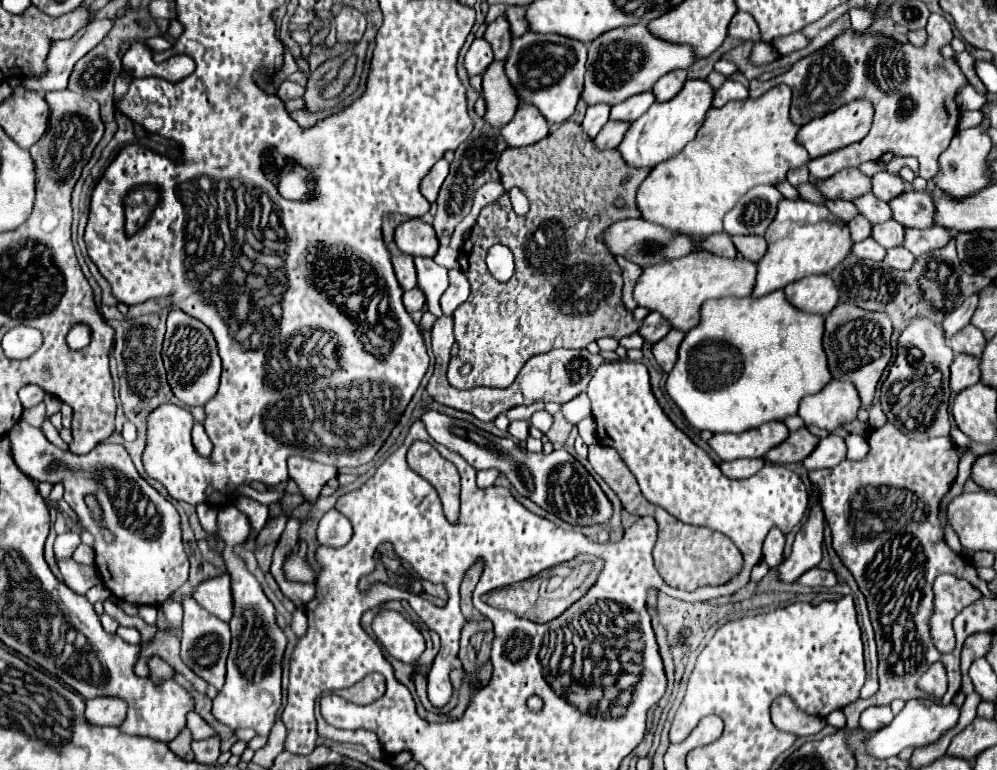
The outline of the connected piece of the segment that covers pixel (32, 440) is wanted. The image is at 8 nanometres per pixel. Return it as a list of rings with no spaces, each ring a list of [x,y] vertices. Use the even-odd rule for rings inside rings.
[[[24,420],[16,422],[8,438],[16,466],[30,480],[64,484],[64,500],[76,512],[80,524],[94,536],[96,568],[104,586],[116,598],[138,606],[160,606],[188,580],[188,556],[182,546],[180,516],[176,508],[138,474],[122,444],[104,442],[92,452],[78,456],[50,444],[40,428],[34,428]],[[88,492],[96,492],[96,500],[100,500],[104,512],[100,524],[112,532],[112,542],[104,540],[100,526],[92,520],[92,514],[84,504]]]

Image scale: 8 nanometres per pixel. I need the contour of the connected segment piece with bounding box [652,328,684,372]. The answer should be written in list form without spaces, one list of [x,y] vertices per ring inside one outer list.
[[[674,328],[660,342],[652,344],[652,354],[664,372],[670,372],[674,368],[676,358],[678,358],[678,346],[682,340],[684,340],[684,332]]]

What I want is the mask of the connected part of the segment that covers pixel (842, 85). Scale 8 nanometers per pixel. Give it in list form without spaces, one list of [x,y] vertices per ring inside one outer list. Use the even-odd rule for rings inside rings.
[[[931,13],[926,32],[926,44],[916,48],[910,42],[900,44],[898,40],[880,32],[860,34],[846,30],[824,48],[798,60],[788,72],[766,82],[752,80],[750,98],[760,98],[766,90],[778,84],[788,84],[792,88],[790,120],[798,126],[804,126],[808,120],[824,116],[850,100],[868,98],[876,108],[874,124],[868,136],[848,148],[840,148],[838,152],[810,160],[808,168],[811,177],[826,180],[844,168],[858,166],[868,160],[882,160],[886,156],[914,156],[920,162],[920,176],[932,180],[938,172],[938,156],[948,148],[958,130],[960,110],[954,102],[956,90],[968,80],[952,58],[948,60],[940,54],[940,48],[950,44],[954,38],[950,24],[942,16]]]

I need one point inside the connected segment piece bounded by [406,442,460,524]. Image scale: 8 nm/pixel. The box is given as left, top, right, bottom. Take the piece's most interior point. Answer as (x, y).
(422, 458)

